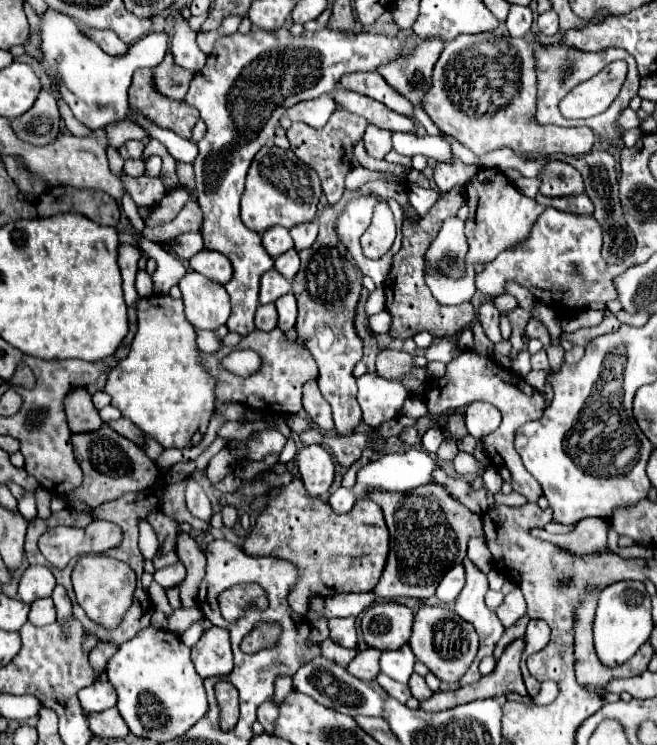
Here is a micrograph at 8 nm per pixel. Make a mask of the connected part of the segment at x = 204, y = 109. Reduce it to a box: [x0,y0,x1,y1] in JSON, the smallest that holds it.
[184,26,402,336]

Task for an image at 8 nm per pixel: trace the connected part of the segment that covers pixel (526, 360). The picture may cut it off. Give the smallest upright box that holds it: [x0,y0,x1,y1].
[511,346,531,377]

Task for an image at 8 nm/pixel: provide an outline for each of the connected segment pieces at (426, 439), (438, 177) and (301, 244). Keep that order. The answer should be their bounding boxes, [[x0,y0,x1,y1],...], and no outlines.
[[422,427,444,453],[434,160,478,192],[290,222,318,250]]

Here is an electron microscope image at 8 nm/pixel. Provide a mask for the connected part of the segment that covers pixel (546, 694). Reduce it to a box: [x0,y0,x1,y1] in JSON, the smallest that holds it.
[534,680,558,704]

